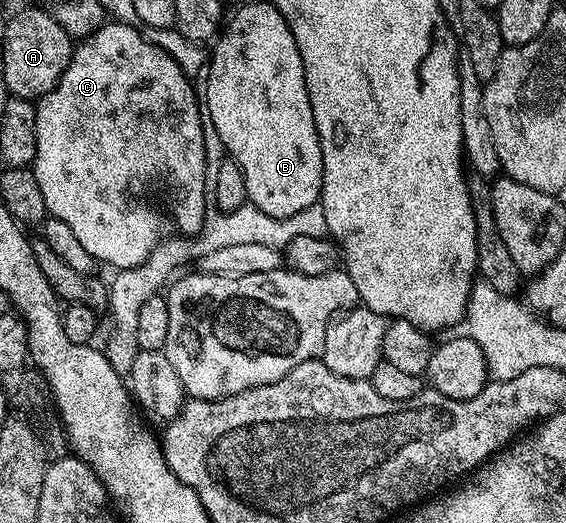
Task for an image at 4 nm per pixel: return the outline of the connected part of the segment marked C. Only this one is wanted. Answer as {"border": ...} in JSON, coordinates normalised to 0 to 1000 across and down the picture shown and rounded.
{"border":[[[186,40],[163,67],[150,67],[127,92],[124,124],[110,140],[102,163],[88,178],[71,184],[64,197],[67,224],[67,293],[55,315],[67,338],[67,361],[74,361],[74,384],[81,384],[85,411],[102,423],[117,423],[124,438],[138,451],[138,463],[150,472],[152,484],[166,491],[171,505],[193,503],[198,514],[221,518],[251,507],[265,491],[284,455],[283,419],[276,413],[276,396],[261,388],[283,365],[283,380],[304,402],[304,419],[318,432],[320,451],[339,453],[353,440],[364,402],[364,293],[359,281],[359,228],[355,199],[350,195],[350,174],[341,153],[316,128],[313,117],[274,82],[251,65],[246,50],[207,40]]]}

